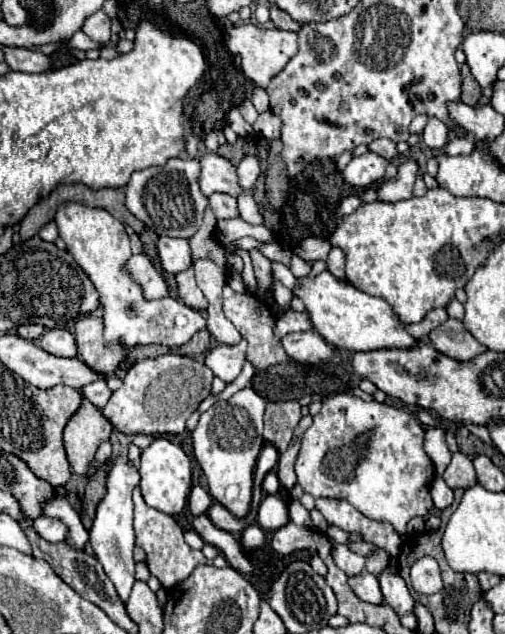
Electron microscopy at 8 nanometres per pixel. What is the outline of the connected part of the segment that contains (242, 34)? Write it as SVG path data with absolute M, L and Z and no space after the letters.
M242 23L234 25L226 33L226 47L232 55L238 55L242 61L242 71L248 79L252 79L258 87L266 87L272 77L276 77L286 63L296 55L298 51L298 35L292 31L282 29L262 29L254 23Z

